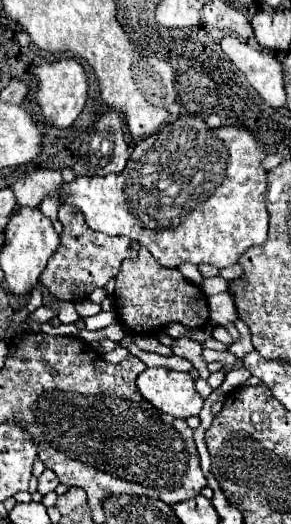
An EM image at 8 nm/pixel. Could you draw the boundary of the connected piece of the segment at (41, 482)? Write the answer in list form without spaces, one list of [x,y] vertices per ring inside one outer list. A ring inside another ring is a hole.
[[[46,469],[46,471],[44,471],[40,477],[38,477],[38,491],[40,491],[42,495],[46,495],[46,493],[54,491],[58,483],[60,483],[60,481],[58,481],[56,473],[52,473],[50,469]]]

